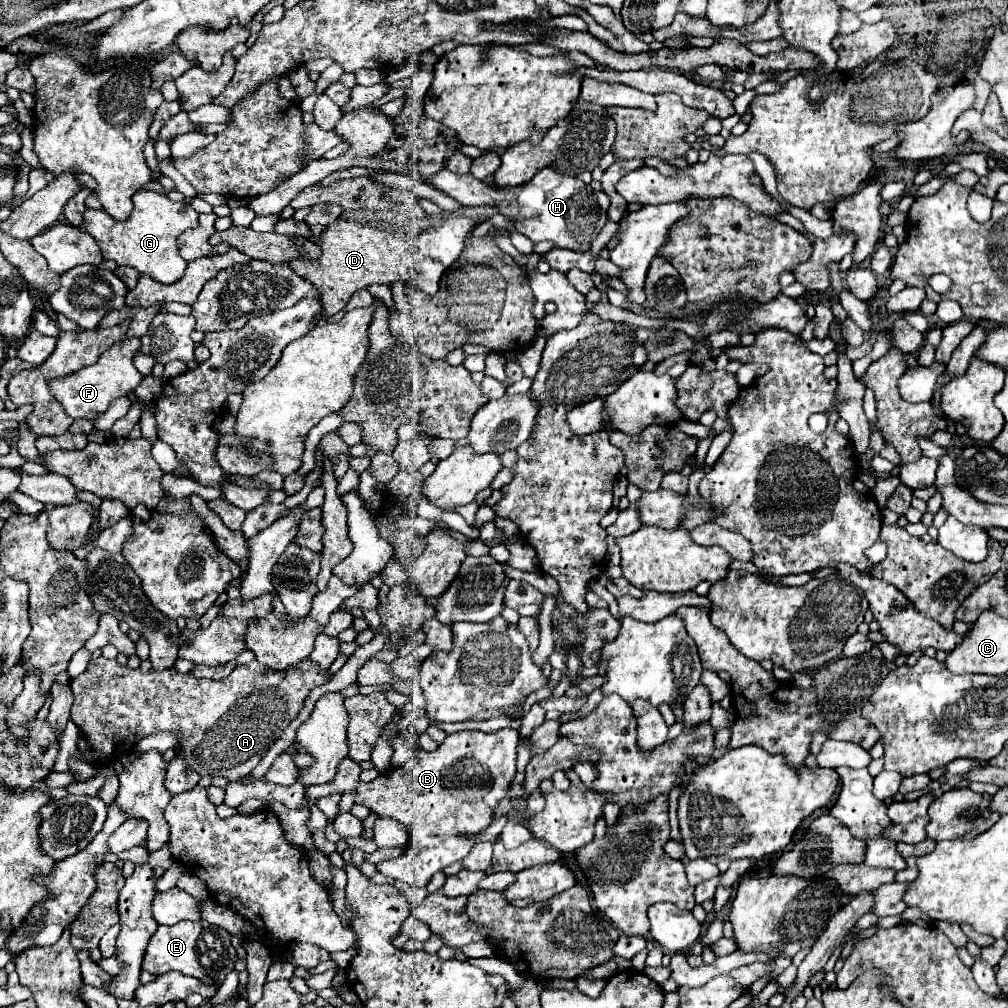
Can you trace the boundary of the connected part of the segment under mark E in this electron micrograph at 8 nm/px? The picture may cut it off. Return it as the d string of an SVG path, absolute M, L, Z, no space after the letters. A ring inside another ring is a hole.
M184 920L177 925L159 925L157 931L151 935L145 959L143 959L143 969L149 971L151 975L161 975L167 971L181 971L183 975L197 977L199 981L207 985L221 985L225 975L235 969L237 953L231 945L231 941L211 941L210 924L204 920L189 921Z

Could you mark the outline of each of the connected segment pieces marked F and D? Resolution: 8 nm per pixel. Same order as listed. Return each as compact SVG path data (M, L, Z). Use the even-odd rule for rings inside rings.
M137 337L123 339L121 343L115 343L111 349L107 349L95 365L89 365L63 379L55 379L51 383L51 389L53 389L55 399L63 405L65 413L71 415L71 419L91 419L93 421L101 413L107 411L113 399L133 393L135 387L143 381L143 375L133 365L133 357L139 353L139 347L141 347L141 341Z
M465 217L443 219L441 227L437 229L397 239L391 231L369 229L355 221L337 219L319 237L321 257L313 261L291 259L289 267L299 277L311 281L317 291L317 299L321 303L321 313L315 315L315 325L317 325L319 321L325 321L335 313L339 313L341 309L345 309L347 301L355 291L367 289L373 283L391 285L395 281L401 281L429 295L435 295L439 291L439 279L443 271L457 261L457 257L467 245L473 227L475 225L469 223L469 219Z

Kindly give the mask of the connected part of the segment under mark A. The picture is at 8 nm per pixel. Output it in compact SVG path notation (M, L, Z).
M99 657L89 663L83 675L71 681L71 721L79 727L77 747L81 751L81 757L91 765L109 765L111 747L115 749L115 755L123 755L131 747L135 747L143 737L159 731L171 731L179 737L177 753L181 753L183 759L187 759L187 767L191 767L191 771L195 771L199 777L209 775L225 777L227 781L239 781L257 767L261 757L281 737L285 727L297 717L307 693L313 687L323 685L327 679L329 675L325 673L303 671L297 667L279 673L253 661L249 665L235 667L231 675L221 681L211 681L197 679L191 673L177 673L175 669L161 673L143 673L141 669L129 669L125 665L119 665L115 659Z

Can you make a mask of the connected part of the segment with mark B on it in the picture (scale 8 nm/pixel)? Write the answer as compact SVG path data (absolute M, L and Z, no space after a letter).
M501 729L497 733L459 731L449 735L435 751L423 751L417 747L405 765L381 773L371 783L363 783L359 779L359 763L345 757L339 763L333 781L311 785L305 789L305 795L317 801L333 793L343 795L355 791L355 803L369 807L379 817L403 823L409 837L405 855L383 861L377 869L391 879L409 883L411 887L425 887L437 871L461 861L475 845L475 837L493 822L495 809L499 801L505 799L507 787L515 777L517 739L519 733L515 729Z

